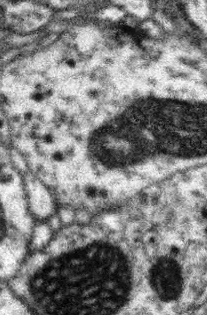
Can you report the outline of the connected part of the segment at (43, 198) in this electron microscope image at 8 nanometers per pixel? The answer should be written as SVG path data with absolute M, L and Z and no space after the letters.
M29 170L23 175L24 186L27 192L28 207L36 221L46 221L56 213L58 205L46 184Z

